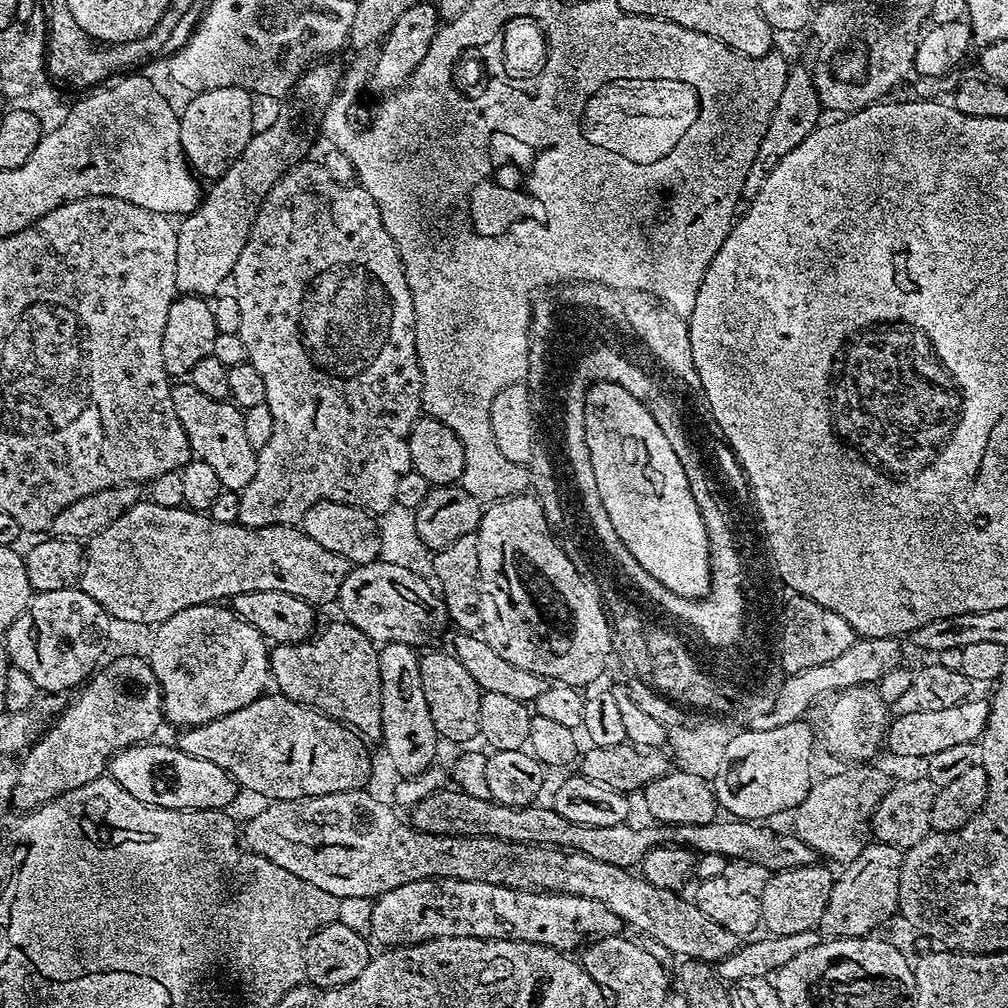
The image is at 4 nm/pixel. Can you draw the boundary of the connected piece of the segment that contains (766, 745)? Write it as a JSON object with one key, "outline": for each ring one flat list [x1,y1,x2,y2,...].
{"outline":[[807,719,795,720,786,726,774,726,774,730,762,730,752,728,748,732,742,730,736,732,735,743,732,743,729,751,729,760,722,771,715,773,714,790,717,794,719,805,725,813,733,817,764,822,767,816,776,816,787,808,799,809,806,794,812,789,814,777,812,777,812,728]]}

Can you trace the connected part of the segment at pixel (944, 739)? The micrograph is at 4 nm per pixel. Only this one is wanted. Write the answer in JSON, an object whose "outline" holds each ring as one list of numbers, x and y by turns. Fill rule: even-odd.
{"outline":[[969,698,958,706,950,706,946,710,926,710,917,707,916,712,898,715,888,728,886,748,894,755,933,756,938,750,946,750,950,746,959,746,961,742,979,741,987,729,990,719,990,704,984,700]]}

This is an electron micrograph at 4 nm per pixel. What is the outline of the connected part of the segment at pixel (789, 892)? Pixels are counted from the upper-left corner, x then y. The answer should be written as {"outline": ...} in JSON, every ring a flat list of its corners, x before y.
{"outline":[[823,863,804,864,801,868,787,868,781,872,771,873,764,884,764,889,759,889,758,895,762,906,764,918,763,927,772,936,784,936,802,934,803,932,811,932,820,928,820,919,826,914,826,908,832,896,832,886,834,883,834,875,828,868,823,868]]}

